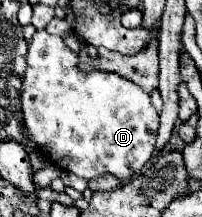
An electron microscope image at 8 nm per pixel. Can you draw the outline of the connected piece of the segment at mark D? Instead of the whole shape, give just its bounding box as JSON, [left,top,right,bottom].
[22,30,158,182]

